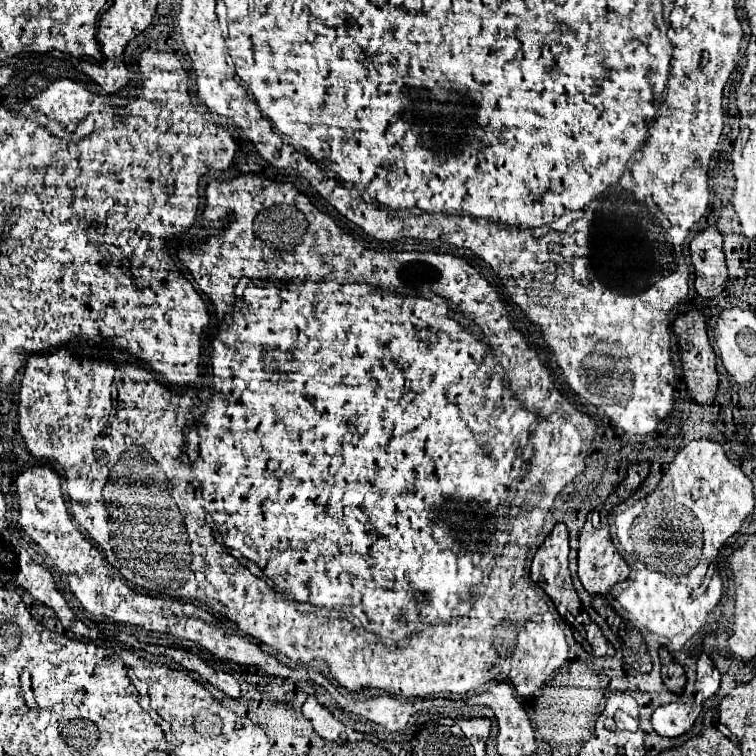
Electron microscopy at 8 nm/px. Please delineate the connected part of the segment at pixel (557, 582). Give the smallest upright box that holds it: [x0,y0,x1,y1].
[530,523,572,605]

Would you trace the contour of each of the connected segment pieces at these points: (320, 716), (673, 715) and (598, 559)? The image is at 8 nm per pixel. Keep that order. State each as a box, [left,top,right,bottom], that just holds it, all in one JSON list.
[[302,697,367,741],[652,701,702,737],[578,521,630,595]]

